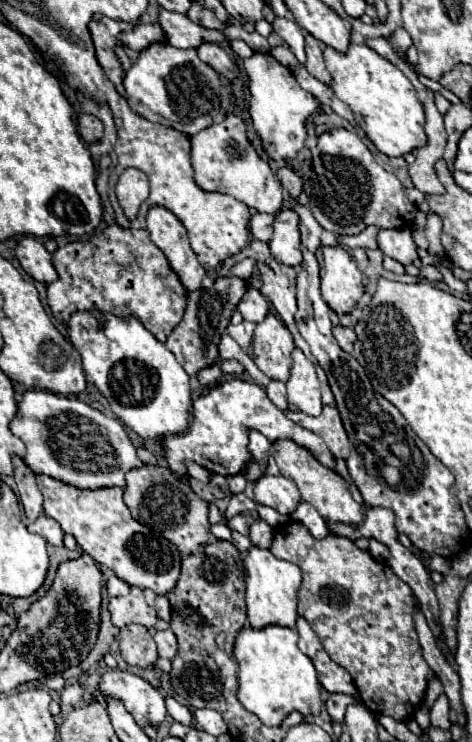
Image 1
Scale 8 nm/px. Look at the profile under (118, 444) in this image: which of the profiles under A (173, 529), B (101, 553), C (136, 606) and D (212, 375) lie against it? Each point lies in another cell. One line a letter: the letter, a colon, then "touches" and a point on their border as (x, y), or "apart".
A: touches (128, 471)
B: touches (75, 486)
C: apart
D: apart

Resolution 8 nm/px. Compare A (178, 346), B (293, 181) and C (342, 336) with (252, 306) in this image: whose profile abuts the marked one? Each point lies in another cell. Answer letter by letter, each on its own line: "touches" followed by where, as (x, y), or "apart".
A: touches (242, 298)
B: apart
C: apart

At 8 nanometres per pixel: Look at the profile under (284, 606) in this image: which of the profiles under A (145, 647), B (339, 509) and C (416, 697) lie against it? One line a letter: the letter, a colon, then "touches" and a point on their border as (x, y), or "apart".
A: apart
B: apart
C: touches (301, 575)

